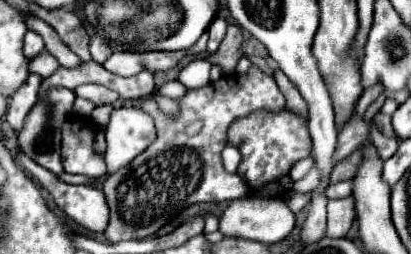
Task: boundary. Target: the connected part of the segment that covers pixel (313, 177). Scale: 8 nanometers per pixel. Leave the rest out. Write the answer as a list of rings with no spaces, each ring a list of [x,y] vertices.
[[[314,162],[314,166],[310,168],[310,172],[308,172],[302,180],[298,180],[298,182],[294,184],[294,188],[296,188],[298,192],[312,192],[312,190],[318,188],[318,184],[320,184],[320,170],[318,170],[318,166],[316,166],[316,162]]]

